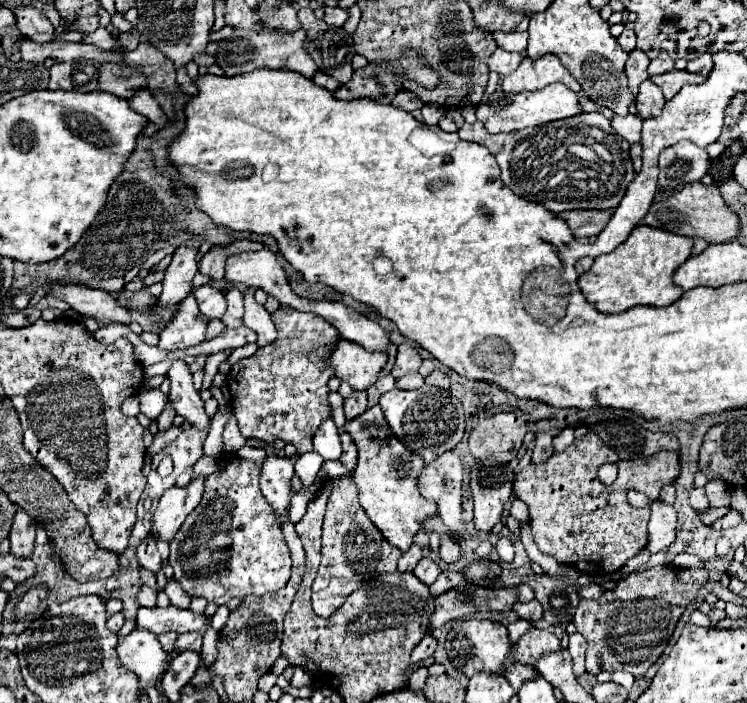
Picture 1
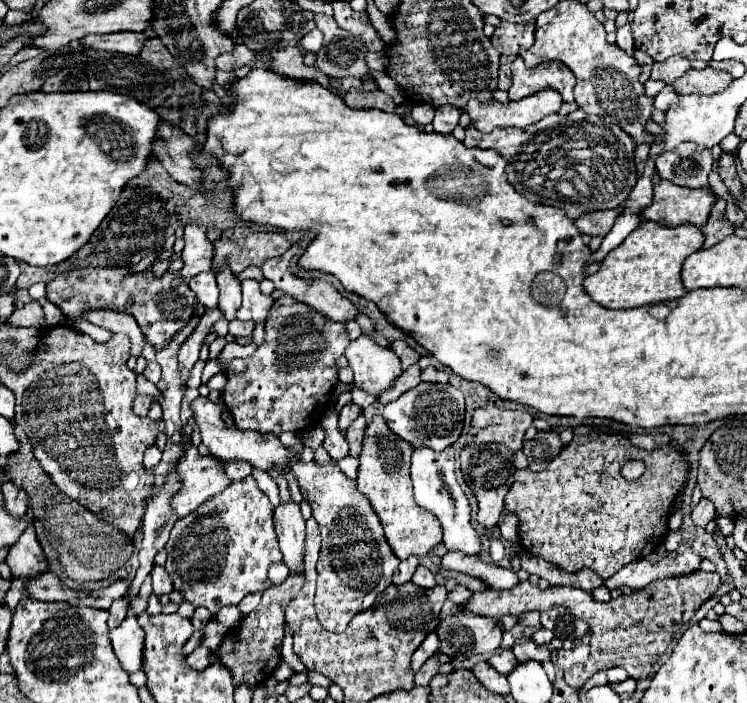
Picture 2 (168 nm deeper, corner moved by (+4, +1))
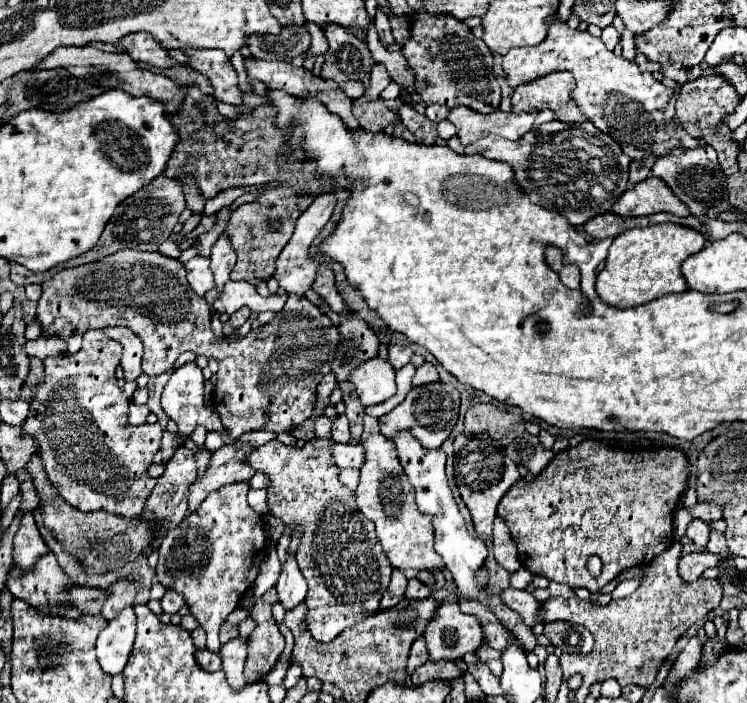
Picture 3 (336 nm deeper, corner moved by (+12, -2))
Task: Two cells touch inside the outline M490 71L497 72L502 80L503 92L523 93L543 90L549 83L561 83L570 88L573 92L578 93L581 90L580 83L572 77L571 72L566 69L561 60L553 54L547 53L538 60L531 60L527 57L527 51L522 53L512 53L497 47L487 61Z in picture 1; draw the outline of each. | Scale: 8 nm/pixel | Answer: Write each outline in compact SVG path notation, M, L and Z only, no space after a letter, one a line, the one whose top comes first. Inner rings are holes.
M497 47L488 58L487 65L490 71L497 72L500 77L505 77L518 68L520 61L524 57L527 57L527 51L512 53Z
M547 53L538 60L524 57L514 72L503 77L502 89L507 93L523 93L543 90L549 83L561 83L578 93L580 83L572 77L561 60Z

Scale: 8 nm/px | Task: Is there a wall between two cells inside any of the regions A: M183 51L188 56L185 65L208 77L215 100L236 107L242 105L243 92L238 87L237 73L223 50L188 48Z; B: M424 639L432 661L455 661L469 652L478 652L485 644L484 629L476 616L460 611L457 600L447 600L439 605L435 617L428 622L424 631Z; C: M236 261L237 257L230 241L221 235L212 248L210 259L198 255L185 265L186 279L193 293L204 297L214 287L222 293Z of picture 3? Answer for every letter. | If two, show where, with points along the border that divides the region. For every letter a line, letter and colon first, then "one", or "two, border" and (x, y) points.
A: one
B: one
C: two, border (209, 259), (209, 269), (215, 286)

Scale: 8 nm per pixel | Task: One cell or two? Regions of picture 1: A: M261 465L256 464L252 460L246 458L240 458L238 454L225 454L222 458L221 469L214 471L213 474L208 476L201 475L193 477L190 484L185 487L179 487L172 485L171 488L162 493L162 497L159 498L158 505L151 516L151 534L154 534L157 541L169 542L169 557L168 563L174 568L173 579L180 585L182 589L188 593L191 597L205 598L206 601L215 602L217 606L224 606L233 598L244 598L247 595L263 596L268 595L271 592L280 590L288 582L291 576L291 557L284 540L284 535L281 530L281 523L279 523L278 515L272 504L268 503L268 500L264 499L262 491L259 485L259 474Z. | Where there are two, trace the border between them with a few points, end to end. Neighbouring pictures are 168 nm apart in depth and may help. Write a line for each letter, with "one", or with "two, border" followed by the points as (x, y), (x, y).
A: two, border (206, 476), (199, 501), (179, 526), (170, 542)

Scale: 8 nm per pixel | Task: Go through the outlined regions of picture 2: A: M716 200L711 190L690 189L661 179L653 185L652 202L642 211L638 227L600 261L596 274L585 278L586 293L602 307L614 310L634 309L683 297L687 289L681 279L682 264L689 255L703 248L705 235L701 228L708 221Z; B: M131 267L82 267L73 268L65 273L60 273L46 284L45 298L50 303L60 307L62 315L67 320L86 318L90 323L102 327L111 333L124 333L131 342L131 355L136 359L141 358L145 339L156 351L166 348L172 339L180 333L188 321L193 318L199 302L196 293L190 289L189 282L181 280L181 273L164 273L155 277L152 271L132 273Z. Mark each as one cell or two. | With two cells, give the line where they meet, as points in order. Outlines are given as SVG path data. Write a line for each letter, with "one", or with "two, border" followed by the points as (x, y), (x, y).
A: two, border (642, 219), (671, 226), (687, 222), (701, 227)
B: two, border (85, 317), (84, 315), (93, 308), (127, 312), (135, 320), (145, 338)

